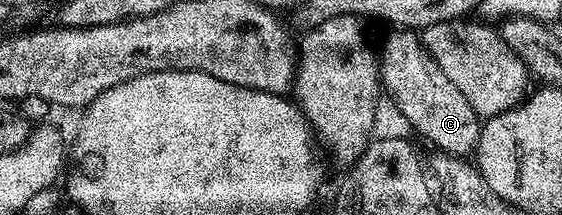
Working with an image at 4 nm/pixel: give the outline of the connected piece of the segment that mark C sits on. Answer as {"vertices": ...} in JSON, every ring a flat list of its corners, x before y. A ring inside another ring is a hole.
{"vertices":[[397,27,392,32,379,48,379,80,387,97,389,93,394,107,405,116,406,123,435,148,449,153,445,155,457,159,472,154,477,148,482,126,477,112,467,99,463,99,463,91,439,71,439,63,426,53,414,30]]}

